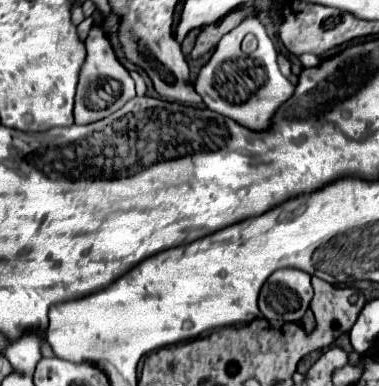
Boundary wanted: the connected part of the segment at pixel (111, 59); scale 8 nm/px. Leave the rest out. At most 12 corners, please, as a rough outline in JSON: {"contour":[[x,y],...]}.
{"contour":[[108,34],[84,40],[74,123],[90,124],[136,96]]}

